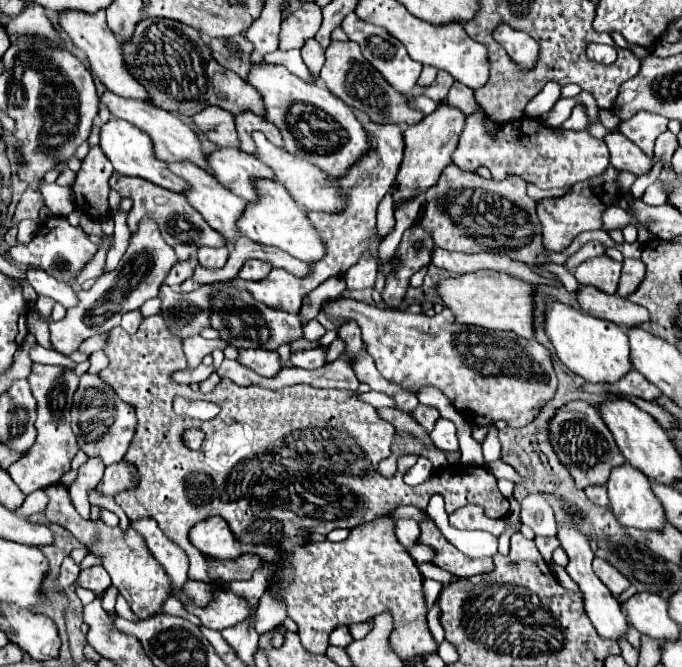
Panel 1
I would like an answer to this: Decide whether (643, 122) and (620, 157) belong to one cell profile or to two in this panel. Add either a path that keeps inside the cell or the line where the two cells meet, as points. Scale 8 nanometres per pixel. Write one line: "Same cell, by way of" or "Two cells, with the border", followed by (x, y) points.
Two cells, with the border (618, 131), (622, 132), (639, 148), (642, 148), (649, 158), (654, 159)

